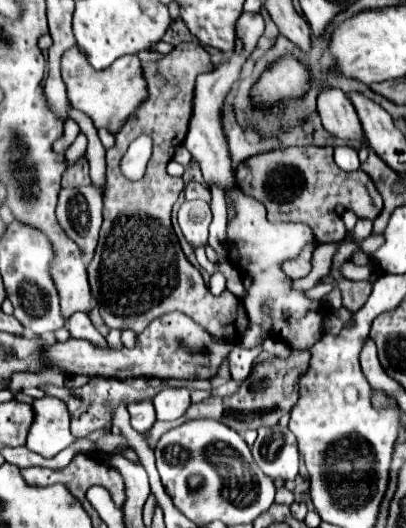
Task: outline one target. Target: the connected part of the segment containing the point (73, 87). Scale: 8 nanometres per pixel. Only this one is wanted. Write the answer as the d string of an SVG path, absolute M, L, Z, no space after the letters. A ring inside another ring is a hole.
M74 45L70 47L70 51L66 51L66 55L62 55L60 71L66 83L66 95L70 99L70 105L90 115L96 129L106 127L110 133L118 133L120 127L126 123L126 119L130 119L130 115L138 109L140 103L146 101L148 95L142 63L138 55L124 55L116 59L110 67L96 71L90 67L82 51L78 51L78 47Z

